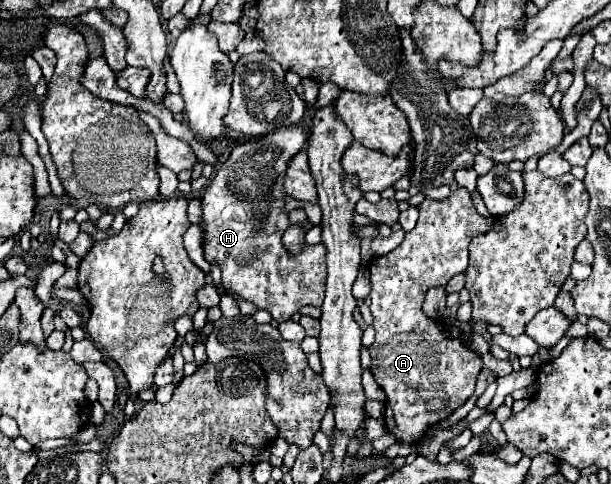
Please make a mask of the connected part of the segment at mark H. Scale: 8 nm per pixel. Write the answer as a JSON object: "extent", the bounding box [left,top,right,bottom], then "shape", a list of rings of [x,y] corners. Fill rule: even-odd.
{"extent":[201,125,325,323],"shape":[[[303,125],[283,127],[237,145],[201,195],[207,261],[215,259],[221,265],[223,285],[231,293],[269,311],[279,323],[291,319],[303,305],[321,307],[325,293],[325,245],[311,245],[295,257],[281,245],[281,235],[289,227],[283,213],[283,177],[289,159],[305,147],[307,129]]]}

